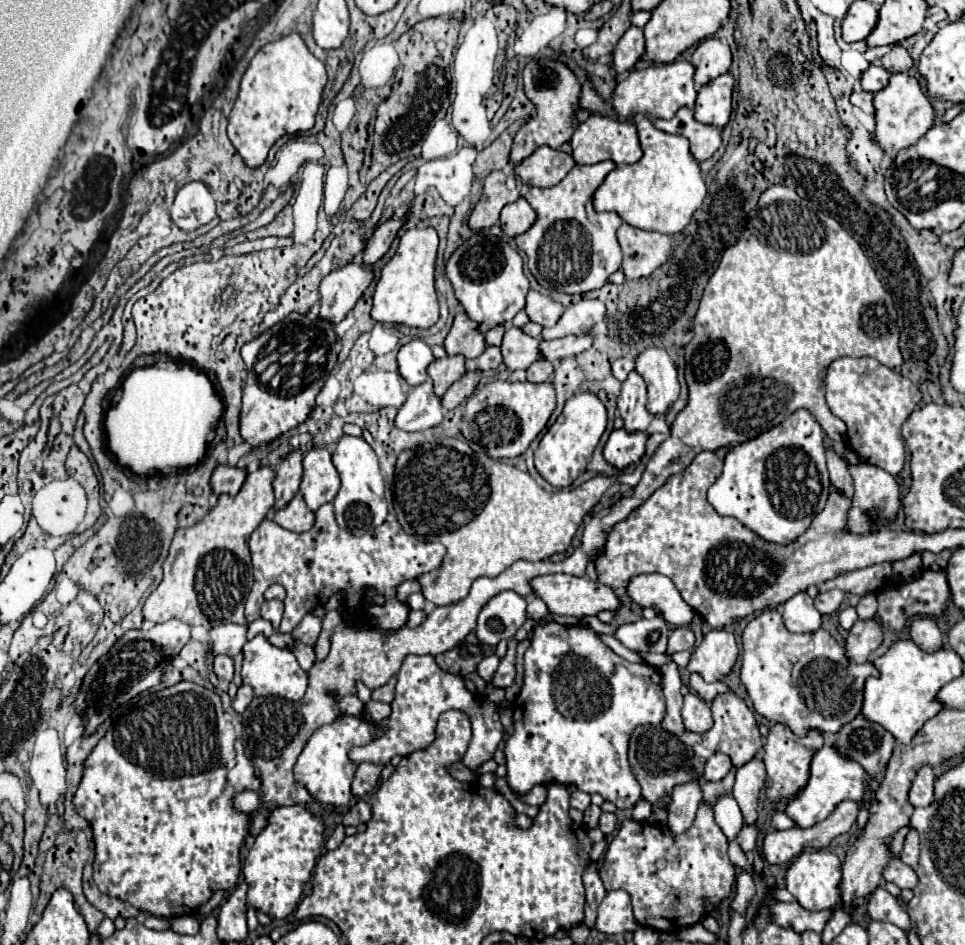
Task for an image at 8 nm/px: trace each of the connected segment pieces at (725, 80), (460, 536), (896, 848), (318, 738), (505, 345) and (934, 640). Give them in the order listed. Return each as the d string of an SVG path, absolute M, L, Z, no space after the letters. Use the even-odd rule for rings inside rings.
M722 74L698 90L694 118L704 124L716 124L724 128L732 114L732 88L734 78Z
M430 432L428 436L434 436L434 438L430 438L430 440L422 442L422 444L418 444L418 446L414 446L414 448L410 448L410 450L400 452L400 456L398 456L398 462L396 462L396 482L394 482L394 510L396 510L396 518L398 518L400 526L402 526L408 534L412 534L412 536L416 536L416 538L420 538L420 540L434 540L434 542L440 542L440 544L444 544L446 550L448 550L448 554L444 556L440 568L436 568L436 570L432 570L432 572L428 572L428 574L418 576L418 582L420 582L420 588L422 588L424 598L426 598L428 602L436 604L436 606L448 606L448 604L454 604L454 602L462 600L462 598L468 594L472 582L474 582L478 576L498 576L498 574L504 572L508 566L512 566L516 560L532 560L532 562L534 562L534 560L546 560L546 558L550 558L550 556L556 554L556 552L566 552L568 546L570 546L570 542L572 542L572 538L574 538L574 534L576 534L576 530L578 530L578 526L580 526L580 522L582 522L584 516L588 516L588 512L598 504L600 496L608 490L608 486L620 480L620 484L624 484L626 488L634 488L641 480L644 466L648 464L648 460L652 458L652 454L654 454L656 448L660 446L660 442L666 440L664 434L650 434L650 436L648 436L648 442L646 442L646 454L644 454L644 458L640 460L640 464L636 466L636 470L634 470L632 474L623 474L623 472L621 472L620 476L613 475L612 478L596 476L596 478L592 478L592 480L588 480L588 482L584 482L584 484L580 484L580 486L576 486L576 488L572 488L572 490L546 492L544 488L540 488L540 486L536 484L536 480L534 480L528 472L522 472L522 470L518 470L518 468L512 466L512 464L506 464L506 462L500 462L500 460L492 460L492 458L486 454L486 450L484 450L482 446L478 446L478 444L462 442L462 440L458 440L458 438L448 438L448 436L440 434L440 432L434 432L434 434Z
M904 826L904 828L900 828L894 836L892 836L892 840L890 840L890 852L894 854L894 856L898 856L900 852L902 852L902 846L904 846L904 838L906 838L906 834L908 834L910 830L908 830L908 826Z
M338 716L332 724L326 724L318 728L308 744L304 746L302 754L298 756L298 762L294 766L294 778L296 786L306 788L318 802L332 804L332 806L348 806L352 798L352 780L358 770L358 764L350 760L348 752L354 746L364 746L384 734L384 728L372 720L366 720L364 716Z
M510 328L502 340L502 356L504 364L510 370L526 370L532 362L542 360L540 354L540 338L532 338L524 334L520 328Z
M914 616L910 620L910 638L922 650L940 650L942 646L942 632L932 618Z

